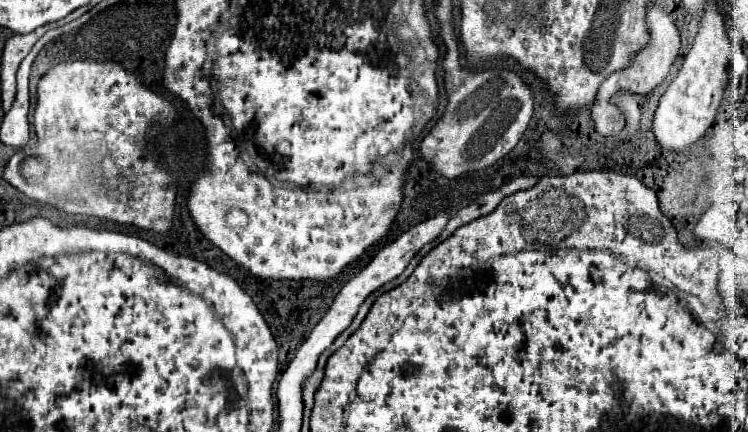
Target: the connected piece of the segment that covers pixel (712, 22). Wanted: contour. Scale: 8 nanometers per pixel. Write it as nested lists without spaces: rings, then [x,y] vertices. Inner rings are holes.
[[[710,2],[700,20],[700,30],[692,50],[686,54],[678,76],[668,86],[668,90],[664,92],[656,108],[654,134],[660,146],[674,152],[684,150],[690,144],[694,144],[700,136],[704,136],[704,132],[712,126],[716,110],[720,106],[720,100],[728,84],[731,49],[730,40],[724,28],[724,16],[718,12],[716,4]]]

